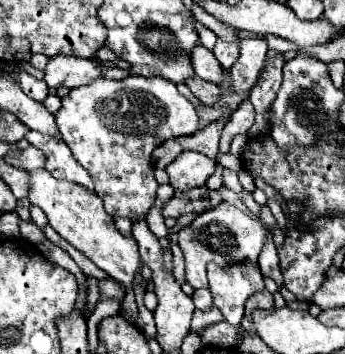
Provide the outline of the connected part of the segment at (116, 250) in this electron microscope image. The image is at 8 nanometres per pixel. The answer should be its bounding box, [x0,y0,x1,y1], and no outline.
[28,168,140,324]

